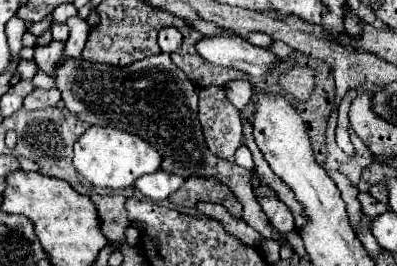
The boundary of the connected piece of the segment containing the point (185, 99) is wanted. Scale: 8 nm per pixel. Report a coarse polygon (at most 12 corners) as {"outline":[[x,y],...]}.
{"outline":[[166,52],[128,68],[68,58],[64,106],[148,140],[162,170],[212,176],[264,238],[284,242],[252,172],[210,154],[198,86]]}

